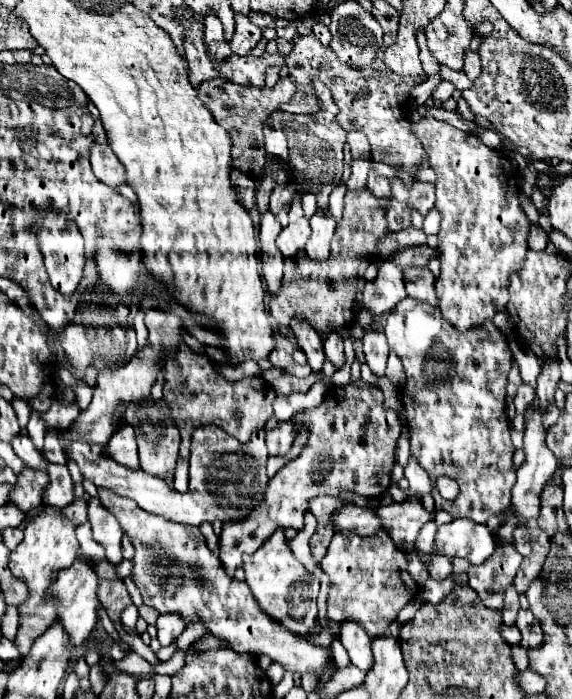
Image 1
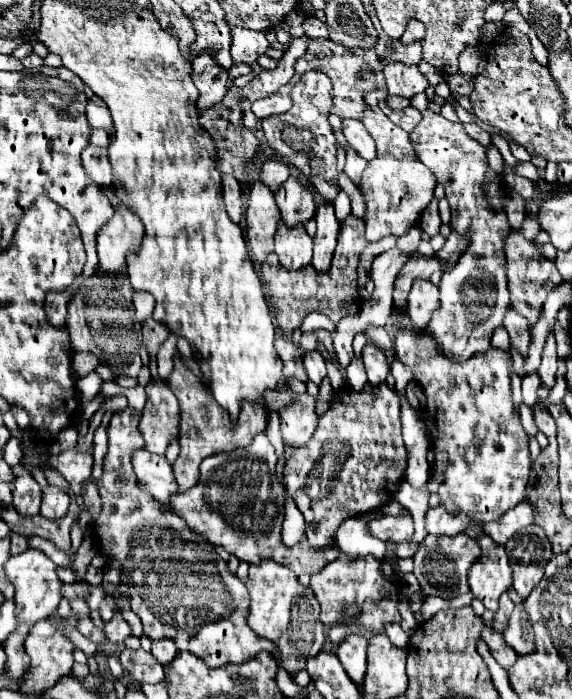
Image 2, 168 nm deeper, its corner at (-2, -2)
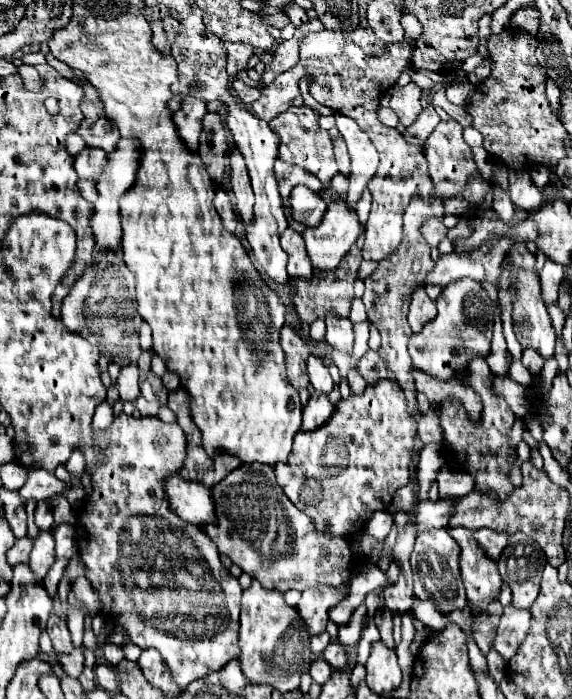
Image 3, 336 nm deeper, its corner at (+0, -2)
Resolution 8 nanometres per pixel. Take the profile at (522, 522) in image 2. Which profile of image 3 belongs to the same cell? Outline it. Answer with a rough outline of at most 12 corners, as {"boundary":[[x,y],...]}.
{"boundary":[[488,528],[476,530],[474,538],[494,562],[508,544],[508,534]]}

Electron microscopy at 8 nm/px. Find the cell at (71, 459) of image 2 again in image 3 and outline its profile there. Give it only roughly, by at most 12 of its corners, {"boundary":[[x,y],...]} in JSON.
{"boundary":[[30,470],[18,490],[24,504],[38,504],[62,494],[62,484],[46,470]]}

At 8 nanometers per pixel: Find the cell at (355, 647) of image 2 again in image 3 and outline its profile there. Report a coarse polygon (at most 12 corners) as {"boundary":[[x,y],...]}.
{"boundary":[[330,642],[322,658],[334,670],[346,670],[348,658],[338,642]]}

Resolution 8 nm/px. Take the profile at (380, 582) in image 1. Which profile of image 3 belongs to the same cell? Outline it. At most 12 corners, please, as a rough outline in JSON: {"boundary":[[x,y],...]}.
{"boundary":[[346,586],[302,592],[296,606],[310,636],[326,630],[328,610],[344,598]]}

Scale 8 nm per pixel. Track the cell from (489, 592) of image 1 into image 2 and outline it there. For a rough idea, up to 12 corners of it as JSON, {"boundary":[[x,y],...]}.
{"boundary":[[478,536],[482,558],[470,568],[470,592],[496,612],[512,586],[506,548]]}

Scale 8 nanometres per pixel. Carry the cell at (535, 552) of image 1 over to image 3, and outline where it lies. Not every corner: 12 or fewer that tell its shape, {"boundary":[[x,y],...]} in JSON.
{"boundary":[[500,556],[498,570],[512,590],[512,606],[526,610],[540,590],[546,558]]}

